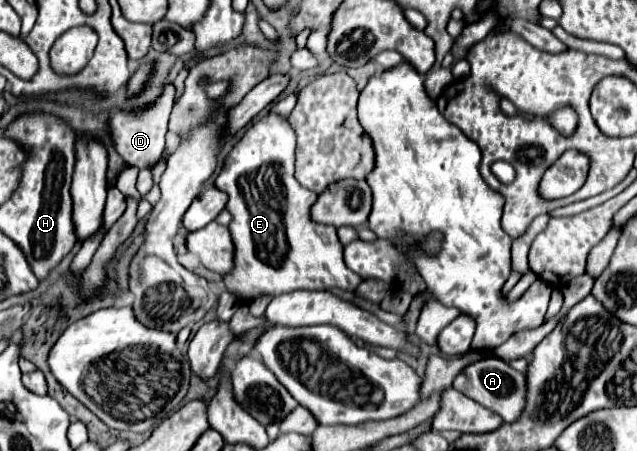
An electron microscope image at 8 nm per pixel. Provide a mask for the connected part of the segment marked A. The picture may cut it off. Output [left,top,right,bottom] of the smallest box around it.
[452,356,526,422]

